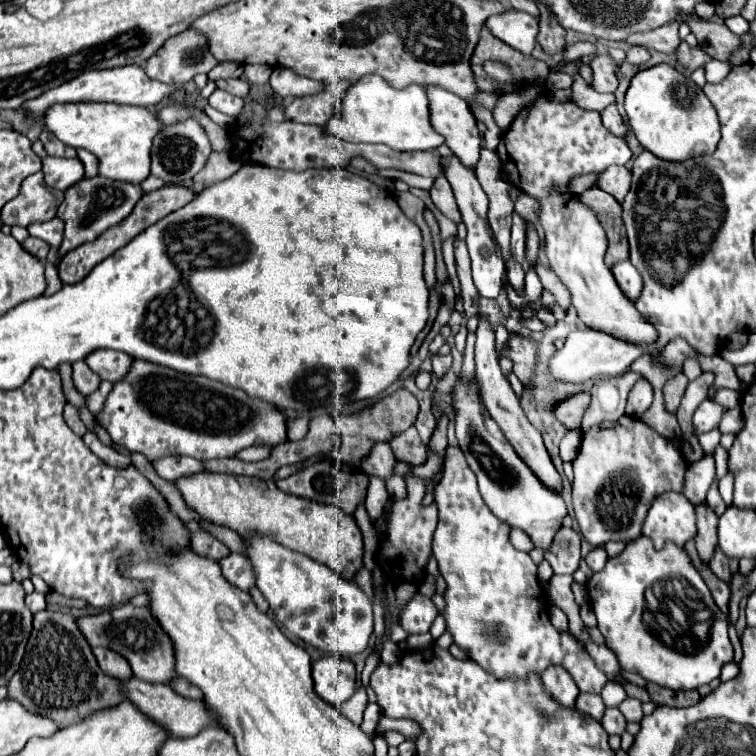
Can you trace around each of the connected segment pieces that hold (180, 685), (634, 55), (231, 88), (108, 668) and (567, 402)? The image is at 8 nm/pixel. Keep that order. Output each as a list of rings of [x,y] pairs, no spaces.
[[[180,676],[174,678],[170,686],[185,698],[190,698],[192,700],[203,698],[203,693],[198,687],[192,685],[186,679],[180,678]]]
[[[640,44],[632,46],[632,48],[628,50],[628,54],[626,54],[626,60],[628,60],[630,64],[642,64],[642,62],[646,62],[648,58],[650,58],[648,48],[646,48],[646,46],[640,46]]]
[[[240,78],[216,80],[216,86],[222,88],[222,90],[226,90],[226,92],[230,92],[230,94],[234,94],[234,96],[242,96],[242,98],[246,98],[248,92],[250,92],[250,84],[244,82],[244,80],[240,80]]]
[[[94,648],[96,652],[96,660],[100,664],[100,668],[104,668],[104,672],[108,672],[108,676],[120,678],[120,680],[128,680],[132,678],[132,670],[128,666],[128,662],[114,650],[110,648]]]
[[[578,392],[572,394],[552,406],[554,416],[568,426],[568,430],[578,430],[582,422],[582,414],[590,404],[590,392]]]

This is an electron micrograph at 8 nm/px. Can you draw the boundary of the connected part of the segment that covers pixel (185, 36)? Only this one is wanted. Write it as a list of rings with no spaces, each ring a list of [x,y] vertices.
[[[182,32],[166,40],[156,56],[148,60],[146,74],[166,84],[186,84],[200,72],[208,74],[216,64],[204,36],[198,36],[198,32]]]

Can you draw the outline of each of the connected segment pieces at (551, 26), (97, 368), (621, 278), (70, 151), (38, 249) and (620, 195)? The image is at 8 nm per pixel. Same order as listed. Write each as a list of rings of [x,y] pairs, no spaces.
[[[540,2],[540,34],[538,34],[538,42],[544,48],[544,52],[548,54],[556,54],[558,50],[562,50],[566,46],[564,34],[566,30],[560,26],[560,22],[556,20],[556,16],[552,16],[552,12]]]
[[[96,350],[86,358],[86,364],[102,378],[108,380],[112,384],[120,382],[132,366],[134,358],[124,354],[124,352],[116,352],[116,350]]]
[[[628,260],[614,264],[612,274],[614,274],[618,286],[622,288],[622,292],[630,300],[636,300],[636,296],[640,296],[640,292],[642,292],[642,278],[640,278],[638,270]]]
[[[42,130],[40,140],[44,142],[48,156],[60,156],[60,158],[74,158],[76,156],[76,148],[60,142],[50,130]]]
[[[28,236],[28,238],[22,242],[22,246],[24,246],[30,254],[34,254],[36,258],[40,258],[42,262],[46,260],[46,254],[48,254],[48,250],[50,250],[50,246],[48,246],[44,240],[32,238],[32,236]]]
[[[612,166],[606,168],[600,176],[598,176],[598,186],[612,194],[618,202],[622,202],[626,198],[626,194],[630,192],[630,182],[632,182],[632,172],[626,166]]]

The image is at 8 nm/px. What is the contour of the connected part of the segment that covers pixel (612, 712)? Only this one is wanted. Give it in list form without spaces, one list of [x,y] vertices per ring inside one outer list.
[[[606,708],[602,716],[602,726],[608,734],[622,734],[626,730],[626,718],[618,708]]]

